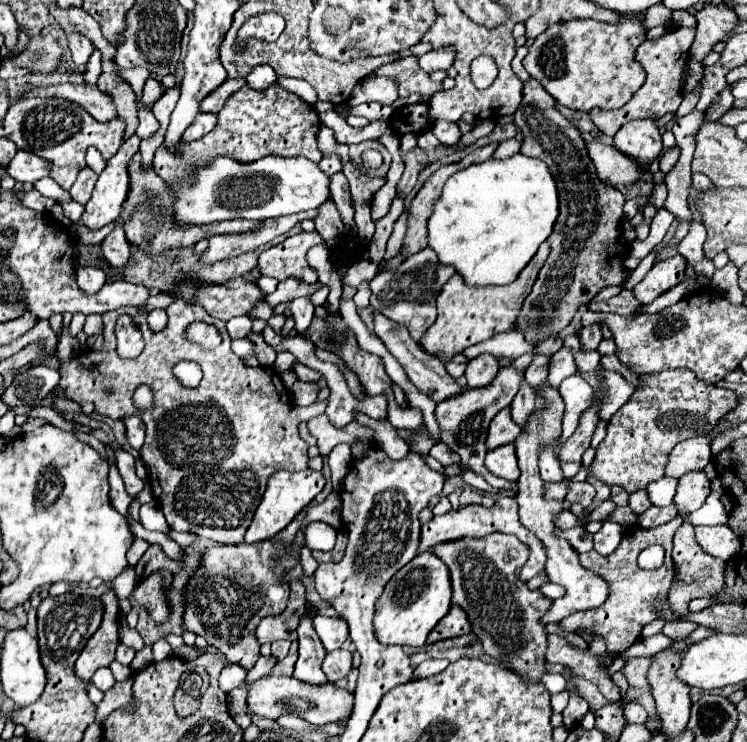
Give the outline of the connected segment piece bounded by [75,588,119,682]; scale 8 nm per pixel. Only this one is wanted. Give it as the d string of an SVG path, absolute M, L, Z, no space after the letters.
M109 588L99 596L103 604L103 622L99 630L87 640L75 662L75 674L87 682L97 668L109 666L115 660L115 648L119 644L119 604L117 594Z

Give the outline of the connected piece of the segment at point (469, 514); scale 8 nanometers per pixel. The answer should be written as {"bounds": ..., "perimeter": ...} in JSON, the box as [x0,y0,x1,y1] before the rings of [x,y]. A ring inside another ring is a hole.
{"bounds":[419,494,547,582],"perimeter":[[[503,494],[491,508],[485,508],[481,504],[471,504],[471,506],[463,506],[459,510],[451,510],[443,516],[433,516],[433,520],[429,520],[427,524],[423,524],[421,528],[421,546],[419,546],[419,552],[423,550],[433,550],[435,542],[447,542],[447,540],[455,540],[455,538],[481,538],[483,534],[491,534],[491,532],[505,532],[505,534],[513,534],[517,536],[521,542],[527,542],[527,546],[531,548],[531,556],[529,556],[529,562],[523,566],[521,570],[521,578],[523,582],[529,582],[533,576],[537,576],[543,566],[545,566],[545,560],[547,560],[547,552],[545,552],[545,544],[535,536],[535,532],[531,532],[529,528],[525,528],[521,522],[519,522],[519,516],[517,516],[517,502],[515,502],[515,496],[511,494]]]}

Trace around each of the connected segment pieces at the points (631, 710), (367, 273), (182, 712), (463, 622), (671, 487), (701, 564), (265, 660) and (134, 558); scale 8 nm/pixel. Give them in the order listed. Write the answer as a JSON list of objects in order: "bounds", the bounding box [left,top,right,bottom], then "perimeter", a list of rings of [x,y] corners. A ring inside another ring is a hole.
[{"bounds":[625,704,647,724],"perimeter":[[[627,704],[625,706],[625,720],[627,722],[635,722],[635,724],[645,724],[647,720],[647,712],[639,706],[639,704]]]},{"bounds":[343,258,377,288],"perimeter":[[[361,258],[347,268],[347,272],[343,274],[343,284],[357,288],[363,282],[369,282],[371,278],[375,278],[375,274],[377,274],[377,264],[371,262],[369,258]]]},{"bounds":[173,688,197,718],"perimeter":[[[177,688],[173,704],[175,704],[175,710],[177,710],[177,714],[181,718],[185,718],[185,716],[189,716],[189,714],[193,714],[197,710],[197,708],[191,708],[191,698],[187,696],[187,692],[183,692],[183,688]]]},{"bounds":[427,606,467,644],"perimeter":[[[451,606],[447,618],[443,618],[443,622],[439,622],[439,626],[435,626],[435,630],[431,630],[427,644],[433,644],[437,640],[445,640],[445,638],[453,638],[453,636],[461,636],[467,634],[467,616],[461,608]]]},{"bounds":[647,476,679,506],"perimeter":[[[663,476],[661,480],[653,482],[653,484],[647,488],[651,502],[657,504],[657,506],[673,504],[675,490],[677,490],[677,482],[679,482],[679,478],[673,478],[673,476]]]},{"bounds":[669,514,726,620],"perimeter":[[[681,514],[681,518],[683,518],[683,526],[675,532],[675,540],[673,540],[673,562],[675,562],[675,568],[677,568],[677,580],[682,581],[677,581],[677,584],[673,587],[676,589],[671,589],[671,592],[669,592],[669,603],[676,620],[684,619],[690,613],[688,603],[695,596],[713,596],[722,591],[726,568],[725,560],[707,554],[697,544],[693,524],[689,522],[689,514]]]},{"bounds":[249,656,277,680],"perimeter":[[[261,656],[261,658],[257,660],[257,664],[251,668],[249,676],[251,676],[253,680],[257,680],[257,678],[261,678],[261,676],[267,676],[267,674],[273,670],[275,664],[277,664],[277,658],[275,658],[275,656]]]},{"bounds":[126,538,149,566],"perimeter":[[[135,538],[133,544],[129,548],[126,554],[127,562],[129,565],[135,566],[145,551],[149,548],[149,543],[140,538]]]}]

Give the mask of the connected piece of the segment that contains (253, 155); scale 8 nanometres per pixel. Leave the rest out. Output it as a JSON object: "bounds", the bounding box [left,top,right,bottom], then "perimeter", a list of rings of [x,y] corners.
{"bounds":[153,84,323,182],"perimeter":[[[273,84],[267,90],[253,90],[249,86],[243,86],[227,100],[217,118],[217,126],[203,138],[189,144],[179,142],[173,148],[157,148],[153,168],[165,182],[171,182],[171,178],[183,178],[183,174],[187,174],[187,162],[205,162],[219,154],[231,156],[239,162],[253,162],[271,154],[311,154],[311,160],[319,162],[323,156],[317,148],[317,132],[321,128],[321,122],[315,106],[287,92],[279,84]]]}

